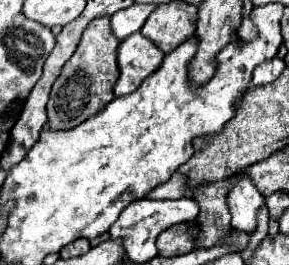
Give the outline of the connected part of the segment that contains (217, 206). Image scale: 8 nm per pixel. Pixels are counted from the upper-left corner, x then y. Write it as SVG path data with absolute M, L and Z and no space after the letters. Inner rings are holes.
M235 179L209 183L209 185L197 187L193 193L201 207L197 221L201 221L201 225L203 225L201 245L199 245L203 249L217 245L217 241L221 239L221 233L225 233L225 229L229 229L229 225L231 225L229 223L231 215L225 205L225 193L233 187L233 183L235 183Z

